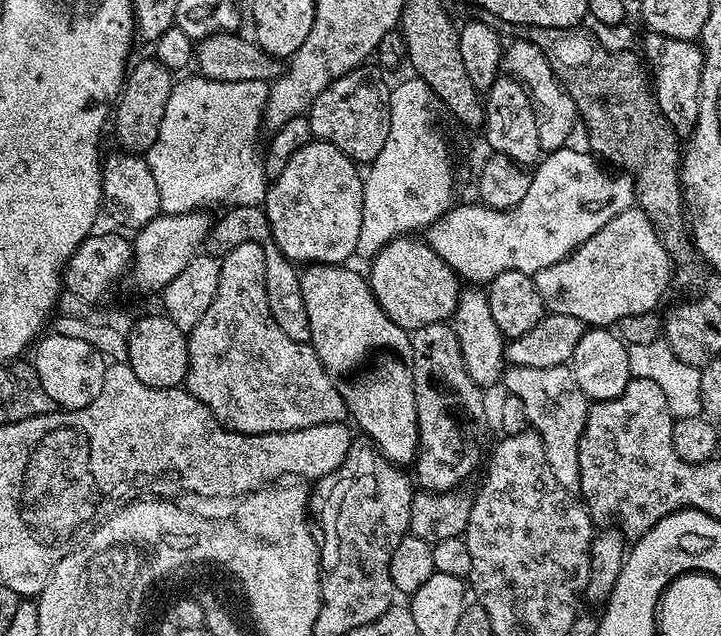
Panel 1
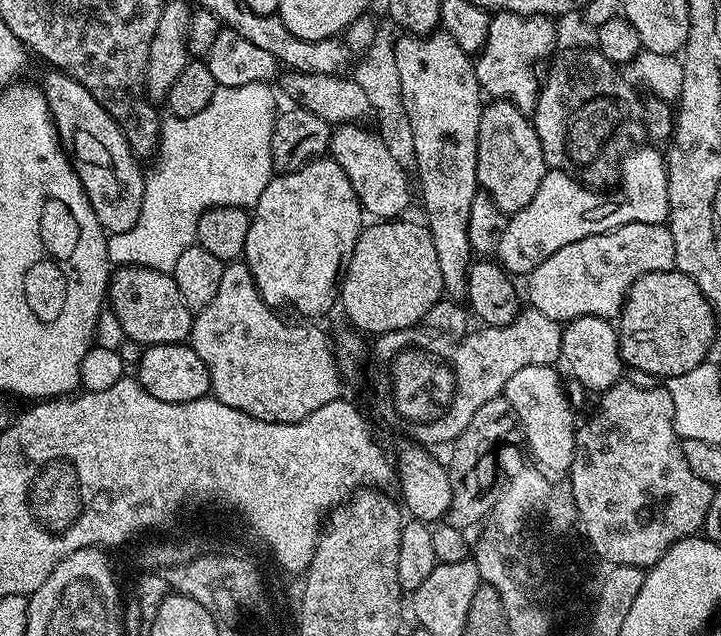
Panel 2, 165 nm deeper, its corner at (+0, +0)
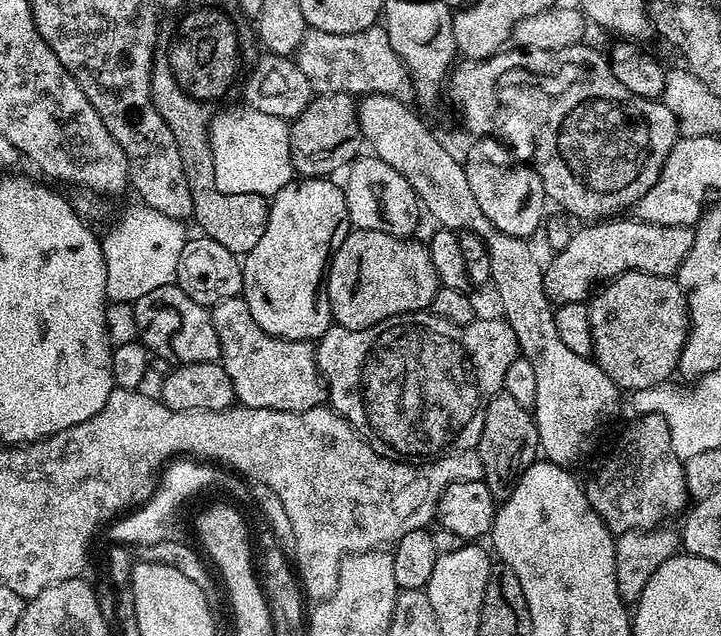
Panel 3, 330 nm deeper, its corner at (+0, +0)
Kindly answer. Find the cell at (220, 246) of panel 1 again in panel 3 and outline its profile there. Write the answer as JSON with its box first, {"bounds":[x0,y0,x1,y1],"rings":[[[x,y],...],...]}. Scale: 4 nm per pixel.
{"bounds":[152,4,269,256],"rings":[[[196,4],[192,9],[181,11],[177,20],[168,20],[159,25],[156,33],[156,50],[152,53],[152,101],[162,114],[166,126],[178,142],[178,152],[182,159],[183,174],[186,177],[186,196],[190,212],[194,214],[199,231],[221,243],[226,250],[237,256],[245,256],[258,244],[269,221],[269,199],[258,194],[232,196],[218,190],[214,178],[213,150],[209,144],[208,125],[205,120],[188,120],[188,96],[196,100],[220,100],[232,88],[236,75],[240,72],[240,36],[236,33],[236,20],[224,4]]]}

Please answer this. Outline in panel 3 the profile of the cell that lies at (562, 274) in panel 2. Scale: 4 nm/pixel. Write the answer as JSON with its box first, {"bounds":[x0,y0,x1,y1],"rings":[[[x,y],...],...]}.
{"bounds":[544,218,694,305],"rings":[[[605,218],[585,223],[573,231],[565,248],[552,256],[553,260],[544,268],[544,289],[553,305],[587,301],[597,285],[614,280],[623,272],[671,277],[679,273],[686,254],[690,254],[694,235],[692,228],[654,226],[635,218],[620,219]]]}

